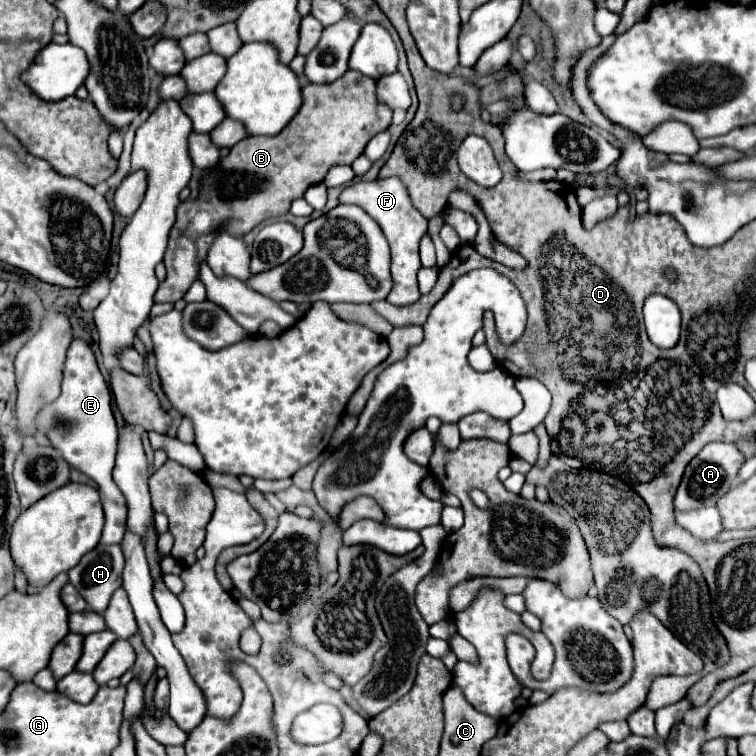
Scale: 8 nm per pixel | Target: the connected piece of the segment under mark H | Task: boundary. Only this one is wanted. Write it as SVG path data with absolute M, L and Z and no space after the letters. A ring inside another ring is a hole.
M97 546L69 570L69 582L89 602L89 610L103 614L111 594L121 586L123 572L121 546Z

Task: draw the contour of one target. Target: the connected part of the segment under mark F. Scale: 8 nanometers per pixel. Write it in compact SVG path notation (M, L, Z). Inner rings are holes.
M385 178L385 180L373 180L373 182L357 182L347 186L341 196L341 204L355 204L363 208L383 230L389 248L391 248L391 276L393 276L393 288L387 296L387 300L395 306L407 306L419 300L417 290L417 272L421 268L419 262L419 240L427 232L427 220L419 214L419 210L411 204L411 198L407 194L407 188L399 178Z

